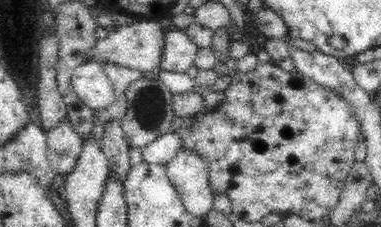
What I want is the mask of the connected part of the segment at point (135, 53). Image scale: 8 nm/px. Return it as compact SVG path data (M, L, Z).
M139 16L139 20L134 20L126 26L120 26L109 33L106 39L97 39L95 46L87 56L87 60L114 62L119 66L141 70L144 73L157 73L166 39L165 30L166 28L158 20Z

